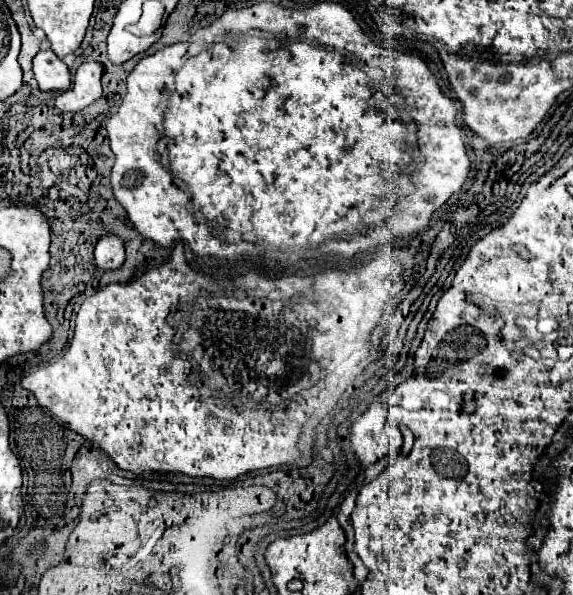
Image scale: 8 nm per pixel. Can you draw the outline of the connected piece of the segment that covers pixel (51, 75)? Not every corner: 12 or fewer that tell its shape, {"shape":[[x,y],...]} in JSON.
{"shape":[[53,50],[33,58],[41,90],[67,90],[71,72]]}

